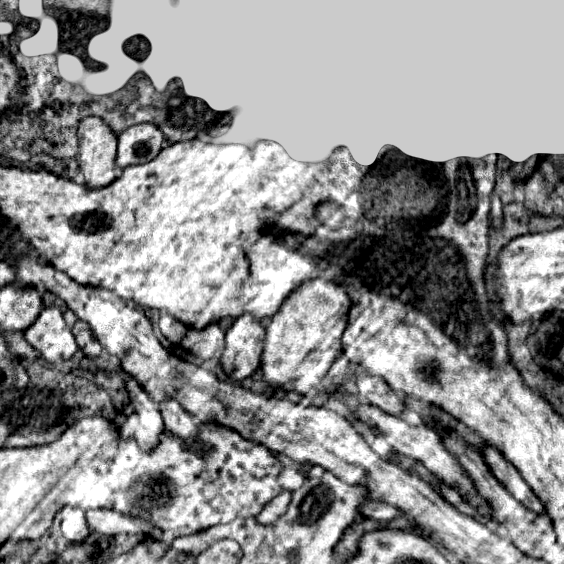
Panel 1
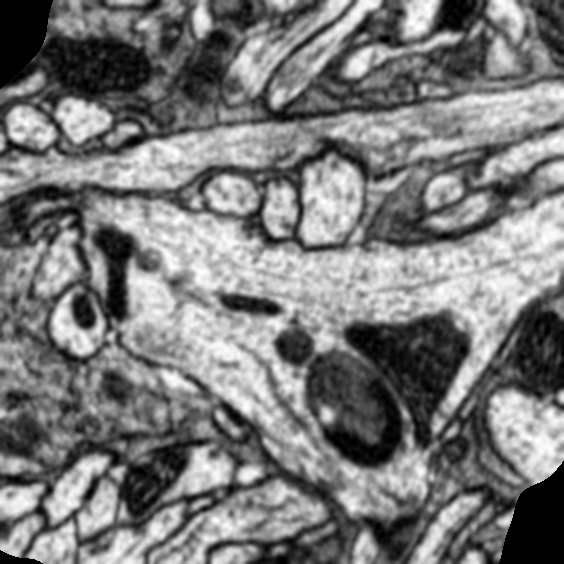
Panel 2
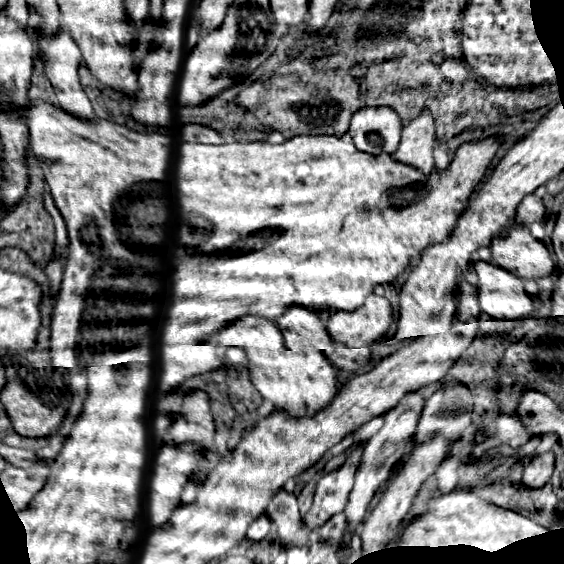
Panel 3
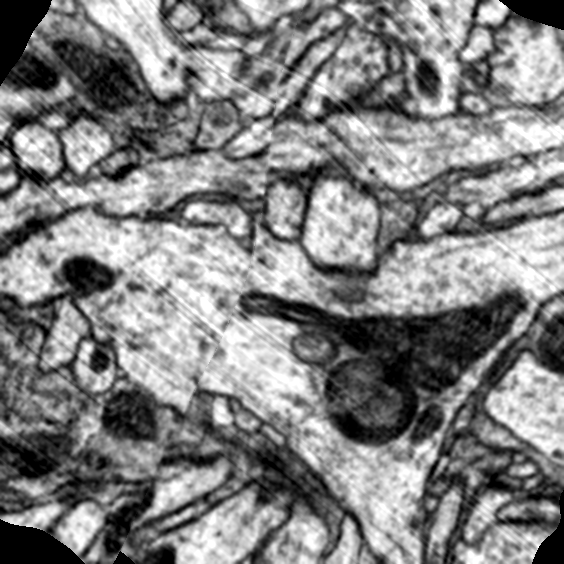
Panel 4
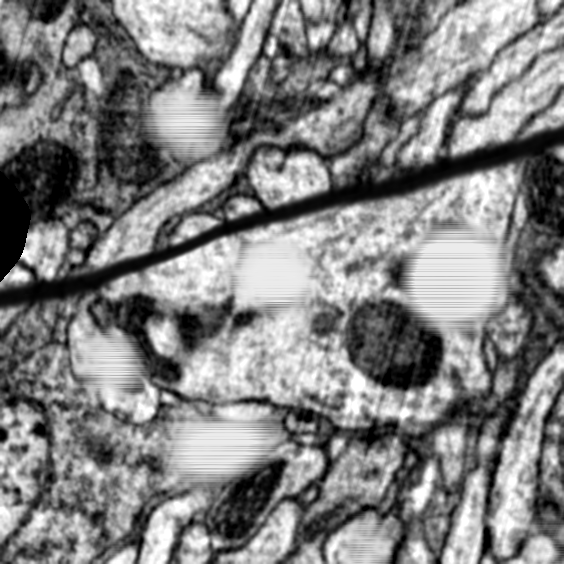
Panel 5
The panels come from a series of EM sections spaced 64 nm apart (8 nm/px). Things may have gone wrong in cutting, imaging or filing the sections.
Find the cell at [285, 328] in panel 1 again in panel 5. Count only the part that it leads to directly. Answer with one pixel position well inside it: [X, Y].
[295, 187]

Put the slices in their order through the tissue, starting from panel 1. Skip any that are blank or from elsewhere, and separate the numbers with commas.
1, 4, 3, 2, 5

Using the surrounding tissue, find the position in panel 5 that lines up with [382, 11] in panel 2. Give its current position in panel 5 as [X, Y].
[274, 20]

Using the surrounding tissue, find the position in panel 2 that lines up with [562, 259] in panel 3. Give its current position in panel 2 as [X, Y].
[1, 106]

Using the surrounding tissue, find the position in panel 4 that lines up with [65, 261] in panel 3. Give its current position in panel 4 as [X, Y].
[462, 409]

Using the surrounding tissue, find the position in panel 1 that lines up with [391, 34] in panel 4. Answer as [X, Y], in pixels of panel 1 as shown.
[268, 522]

